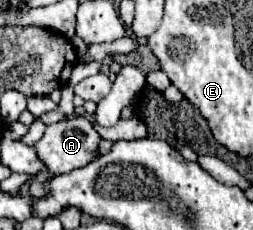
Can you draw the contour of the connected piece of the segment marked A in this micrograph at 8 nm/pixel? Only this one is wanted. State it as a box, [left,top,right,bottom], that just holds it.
[33,115,101,175]

